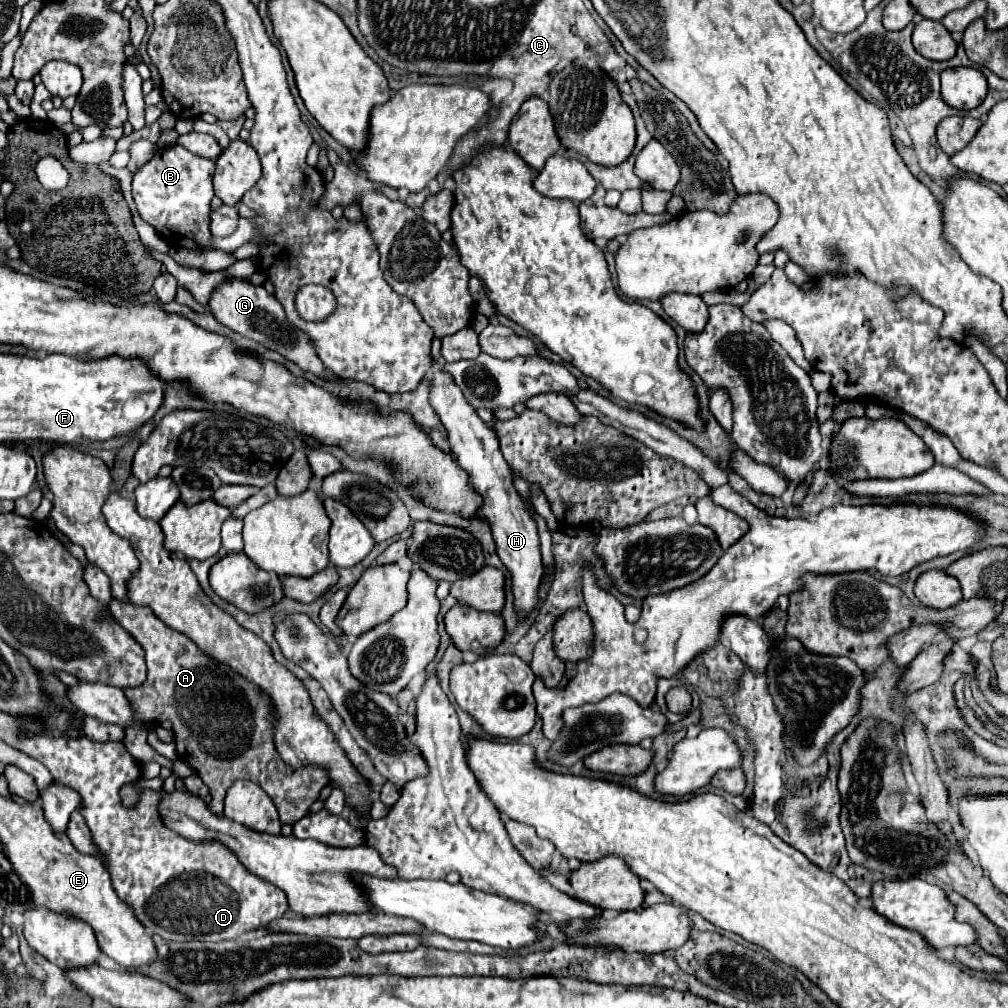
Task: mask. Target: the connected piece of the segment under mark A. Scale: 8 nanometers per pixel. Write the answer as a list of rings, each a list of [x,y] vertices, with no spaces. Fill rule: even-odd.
[[[112,597],[108,611],[146,651],[146,665],[148,665],[146,681],[140,687],[122,689],[126,699],[130,701],[130,705],[134,709],[134,719],[136,721],[140,721],[140,719],[142,721],[172,721],[176,753],[210,787],[212,811],[216,811],[216,815],[222,815],[226,791],[232,787],[234,781],[246,779],[246,781],[260,785],[270,795],[270,799],[274,801],[274,805],[280,813],[280,823],[294,825],[298,819],[308,815],[310,805],[320,797],[320,791],[330,783],[330,777],[328,777],[328,771],[324,767],[308,765],[308,767],[292,769],[290,765],[286,765],[282,761],[282,757],[274,745],[276,713],[272,709],[270,697],[264,695],[260,691],[260,687],[250,683],[246,677],[236,673],[226,663],[220,665],[220,661],[206,655],[192,639],[188,639],[186,635],[164,625],[154,615],[152,609]]]

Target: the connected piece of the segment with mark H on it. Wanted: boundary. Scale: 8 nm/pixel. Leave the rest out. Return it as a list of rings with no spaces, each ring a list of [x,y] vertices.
[[[434,363],[432,371],[434,371],[434,385],[430,389],[430,405],[438,413],[448,433],[450,449],[456,455],[458,465],[468,473],[470,485],[482,497],[480,511],[484,519],[490,523],[496,553],[512,575],[512,593],[518,615],[526,615],[536,607],[538,585],[544,573],[536,521],[532,519],[524,499],[518,495],[514,487],[512,471],[508,471],[508,463],[504,463],[504,457],[500,455],[496,433],[476,415],[476,411],[468,405],[464,395],[460,395],[460,389],[452,383],[452,379],[448,379],[448,373],[442,371],[442,363]]]

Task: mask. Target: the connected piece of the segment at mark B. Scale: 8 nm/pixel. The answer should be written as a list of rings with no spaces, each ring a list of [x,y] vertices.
[[[168,147],[142,165],[132,181],[132,197],[140,217],[150,223],[156,231],[166,235],[172,243],[180,241],[180,247],[194,251],[212,251],[210,243],[210,201],[214,197],[212,189],[214,161],[198,157],[184,147]]]

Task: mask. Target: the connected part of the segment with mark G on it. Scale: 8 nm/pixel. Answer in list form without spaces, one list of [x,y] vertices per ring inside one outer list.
[[[230,279],[230,281],[224,281],[220,285],[218,291],[212,293],[212,299],[210,299],[210,309],[214,313],[214,317],[224,323],[226,327],[230,327],[232,331],[264,345],[266,349],[272,349],[276,353],[280,353],[286,361],[292,361],[296,363],[300,369],[304,371],[310,371],[314,373],[316,377],[322,377],[326,381],[334,381],[338,383],[340,377],[334,375],[332,371],[328,371],[324,367],[324,363],[320,361],[318,353],[316,353],[316,347],[314,347],[314,341],[310,339],[308,333],[304,331],[296,331],[294,325],[290,325],[286,321],[286,313],[284,313],[284,307],[278,303],[278,299],[274,295],[270,295],[262,285],[256,287],[256,285],[250,285],[248,281],[244,279]]]

